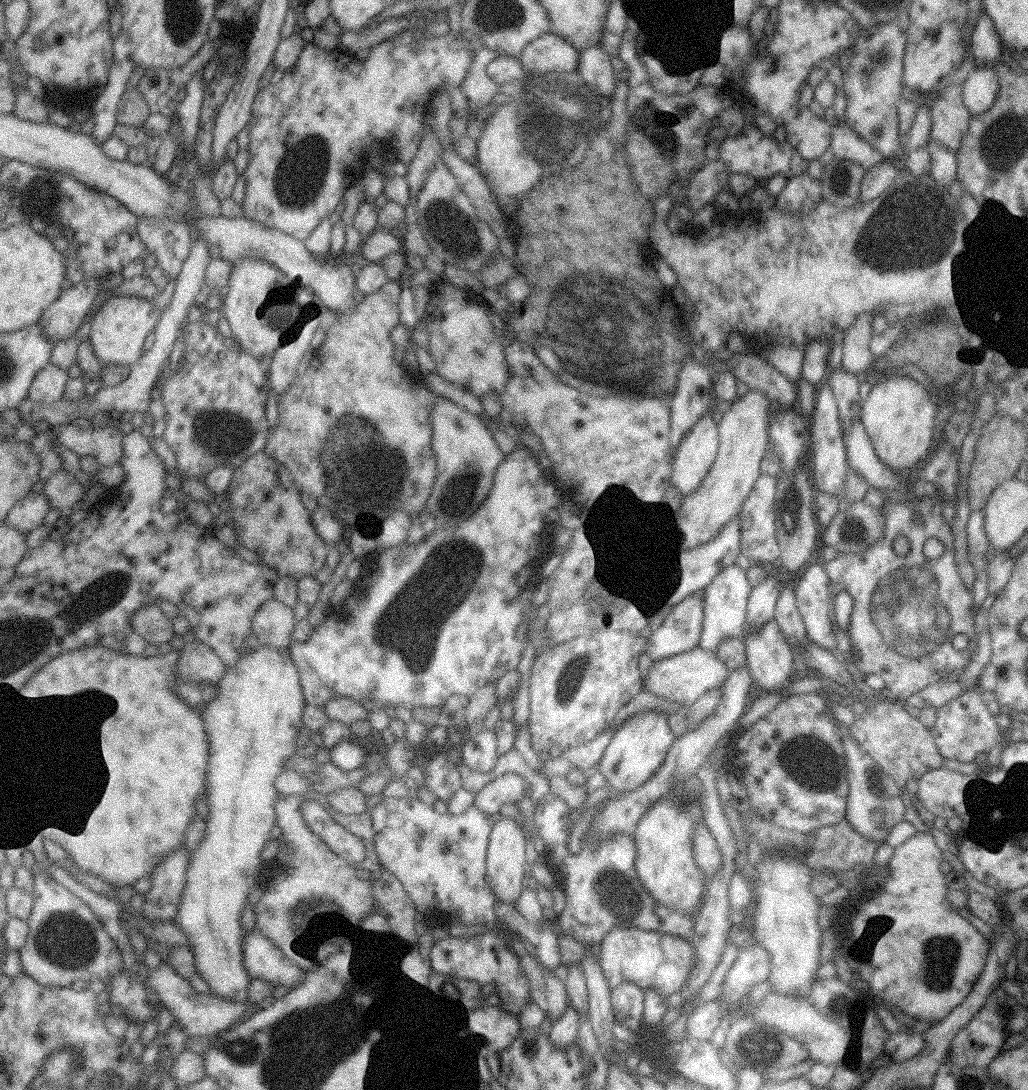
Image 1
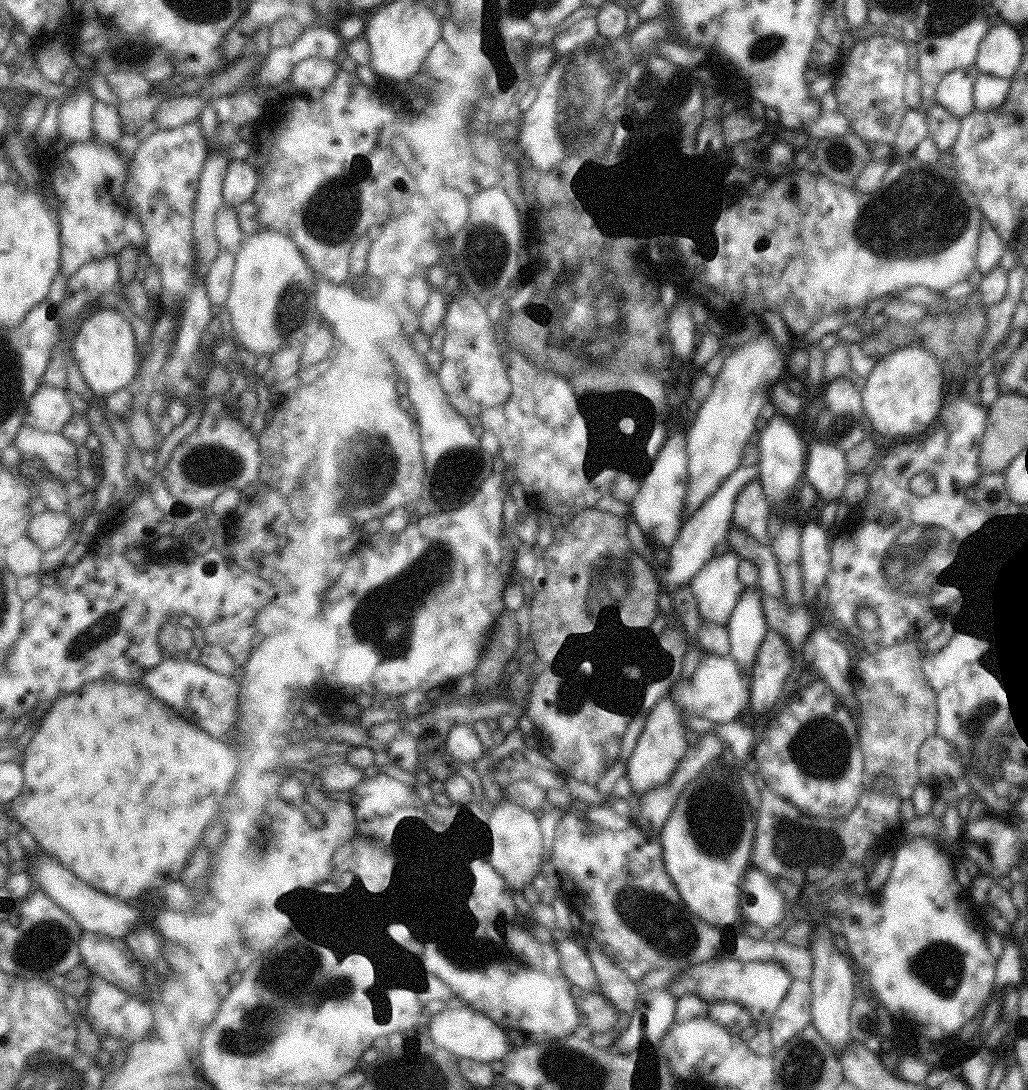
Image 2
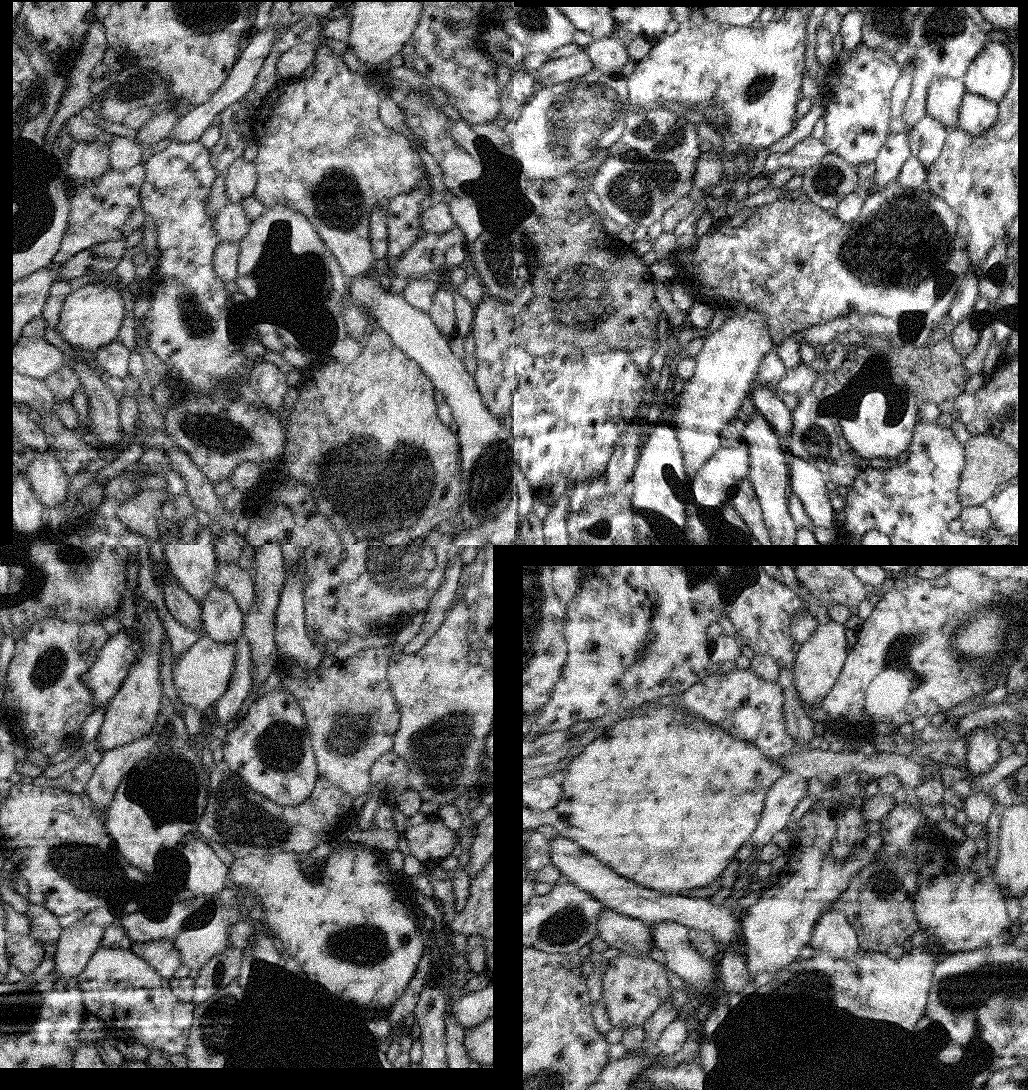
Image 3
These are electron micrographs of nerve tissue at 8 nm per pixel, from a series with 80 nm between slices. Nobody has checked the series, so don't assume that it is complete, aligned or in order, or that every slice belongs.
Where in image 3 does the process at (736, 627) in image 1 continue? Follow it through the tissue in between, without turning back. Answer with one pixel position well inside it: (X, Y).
(190, 555)

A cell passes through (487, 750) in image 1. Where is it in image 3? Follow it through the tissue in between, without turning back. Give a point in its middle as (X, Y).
(984, 754)

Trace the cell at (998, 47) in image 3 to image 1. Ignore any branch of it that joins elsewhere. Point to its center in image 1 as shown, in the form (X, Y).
(985, 46)

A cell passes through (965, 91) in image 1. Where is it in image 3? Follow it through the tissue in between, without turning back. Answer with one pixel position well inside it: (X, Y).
(975, 115)

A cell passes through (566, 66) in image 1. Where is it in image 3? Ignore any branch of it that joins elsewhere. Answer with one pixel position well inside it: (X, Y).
(557, 71)

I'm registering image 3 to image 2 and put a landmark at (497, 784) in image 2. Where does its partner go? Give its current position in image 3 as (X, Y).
(1013, 802)

